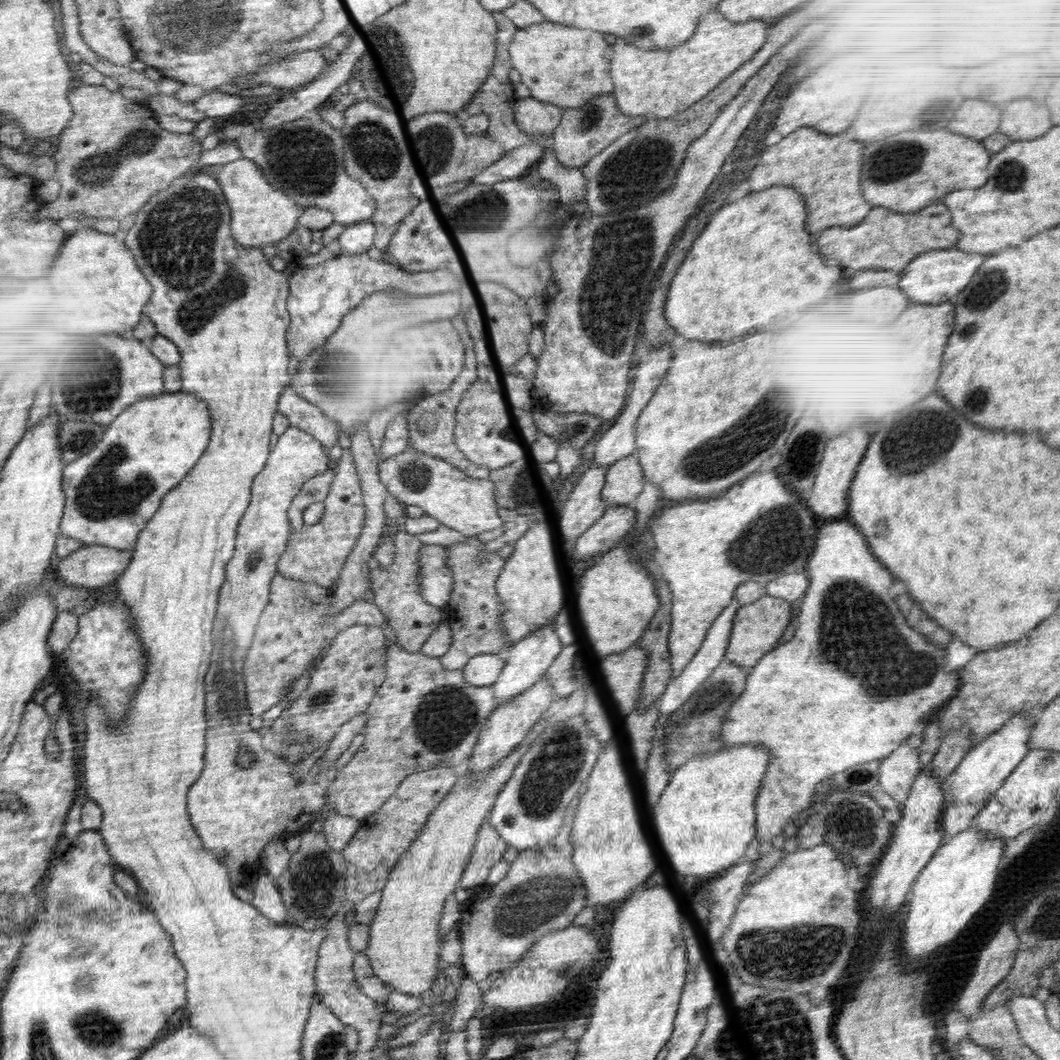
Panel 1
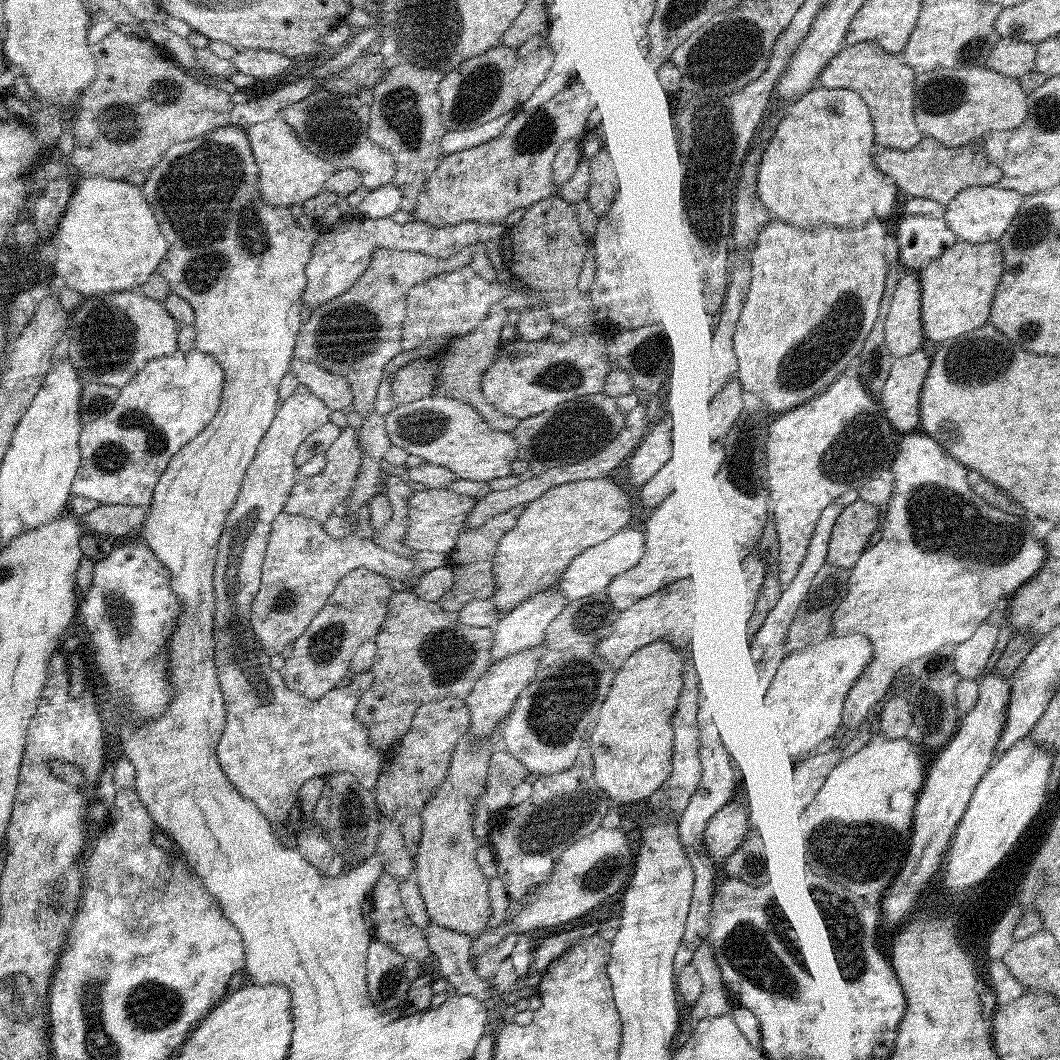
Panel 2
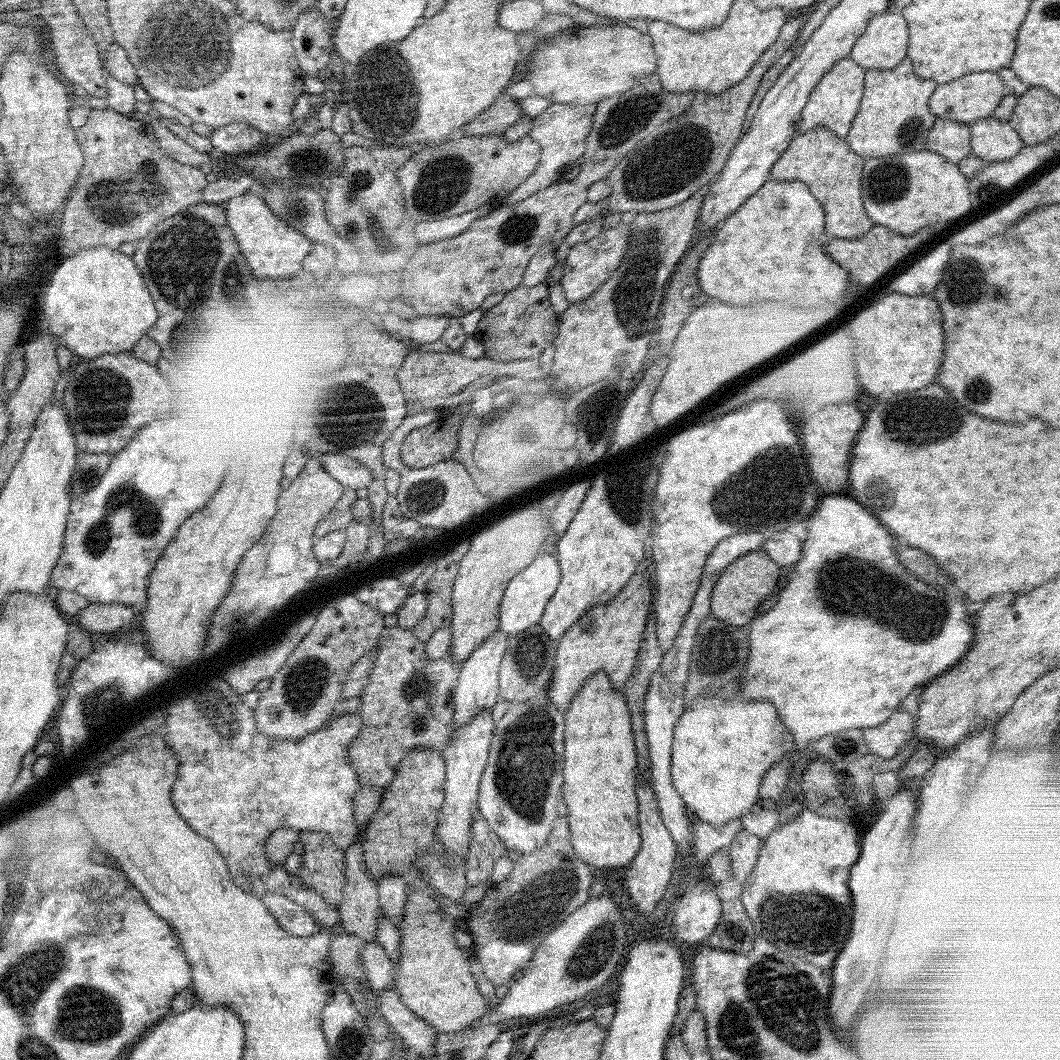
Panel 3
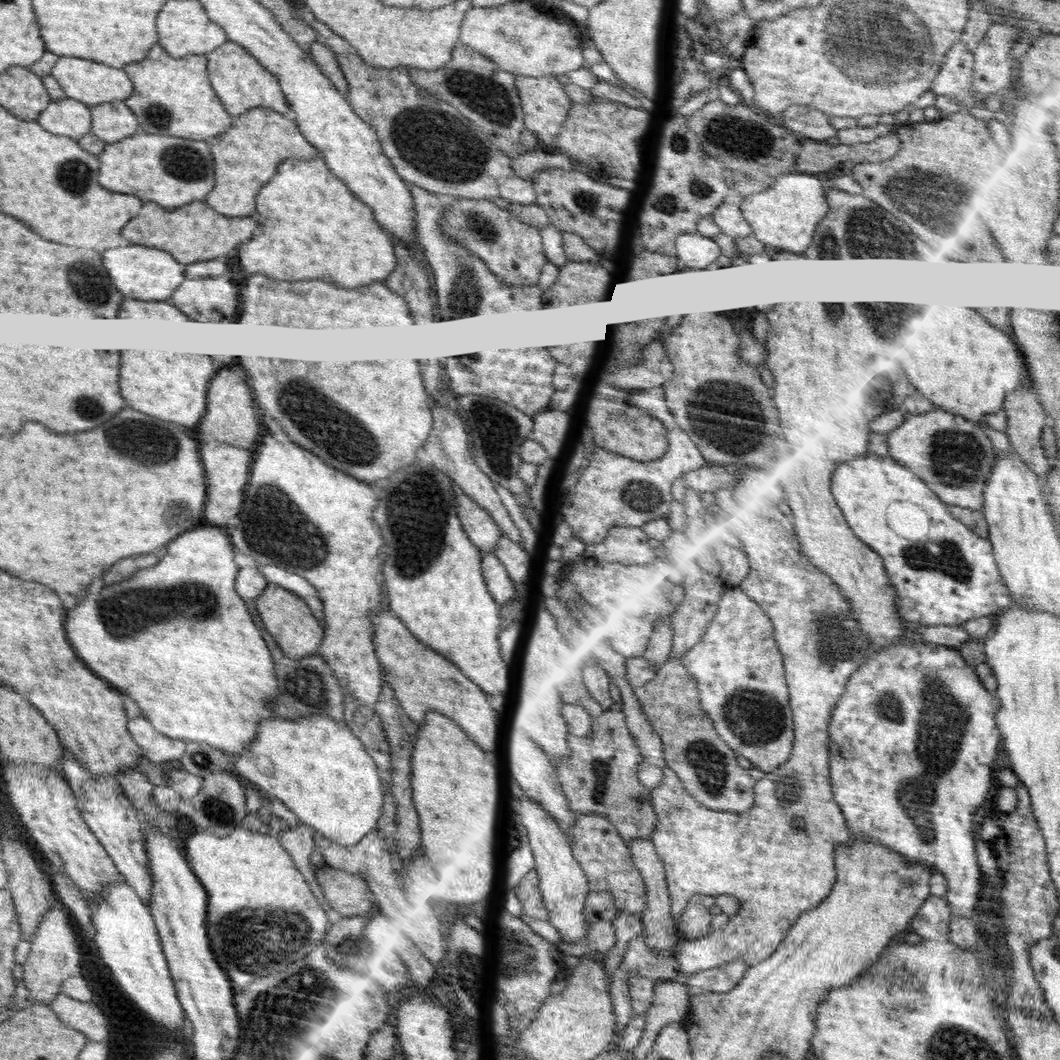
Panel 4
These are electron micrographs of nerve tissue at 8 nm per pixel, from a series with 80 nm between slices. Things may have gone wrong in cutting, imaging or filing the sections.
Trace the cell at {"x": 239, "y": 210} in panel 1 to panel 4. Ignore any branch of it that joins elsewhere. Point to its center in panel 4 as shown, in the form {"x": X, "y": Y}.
{"x": 781, "y": 217}

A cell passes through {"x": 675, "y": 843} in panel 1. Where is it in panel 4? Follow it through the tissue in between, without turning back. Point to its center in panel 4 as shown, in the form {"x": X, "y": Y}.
{"x": 314, "y": 764}

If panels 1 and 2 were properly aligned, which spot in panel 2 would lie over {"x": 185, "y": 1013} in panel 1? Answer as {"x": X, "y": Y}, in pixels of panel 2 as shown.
{"x": 243, "y": 977}

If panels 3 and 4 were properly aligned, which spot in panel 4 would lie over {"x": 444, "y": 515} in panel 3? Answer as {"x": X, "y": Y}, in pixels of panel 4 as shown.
{"x": 619, "y": 518}

